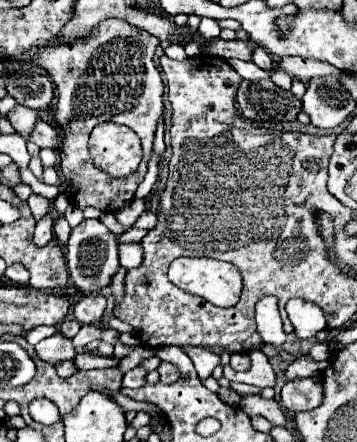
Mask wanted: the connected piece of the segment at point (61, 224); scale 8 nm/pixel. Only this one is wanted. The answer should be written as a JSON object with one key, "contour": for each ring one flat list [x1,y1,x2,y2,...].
{"contour":[[59,216,59,218,55,220,55,224,53,224,53,234,55,234,55,238,59,240,59,244,65,244,65,242,67,242,69,232,71,232,69,222,67,222,63,216]]}

